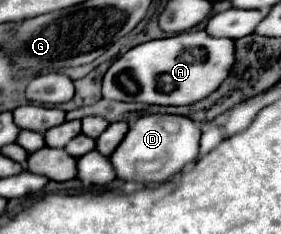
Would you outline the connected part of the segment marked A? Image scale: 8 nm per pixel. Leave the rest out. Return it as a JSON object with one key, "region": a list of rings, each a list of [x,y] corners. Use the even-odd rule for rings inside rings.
{"region":[[[205,30],[139,44],[117,58],[103,78],[103,98],[145,102],[159,106],[185,106],[207,98],[233,66],[233,40],[213,38]]]}

